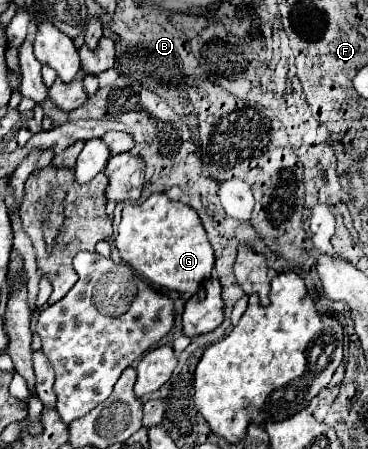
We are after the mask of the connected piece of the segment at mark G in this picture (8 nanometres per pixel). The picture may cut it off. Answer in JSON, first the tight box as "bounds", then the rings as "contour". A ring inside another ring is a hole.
{"bounds":[115,193,215,297],"contour":[[[153,193],[137,207],[127,205],[123,209],[115,247],[119,249],[121,259],[137,273],[147,277],[151,285],[177,291],[183,297],[205,297],[201,283],[203,279],[211,277],[215,257],[199,215],[189,205],[171,201],[165,193]]]}

